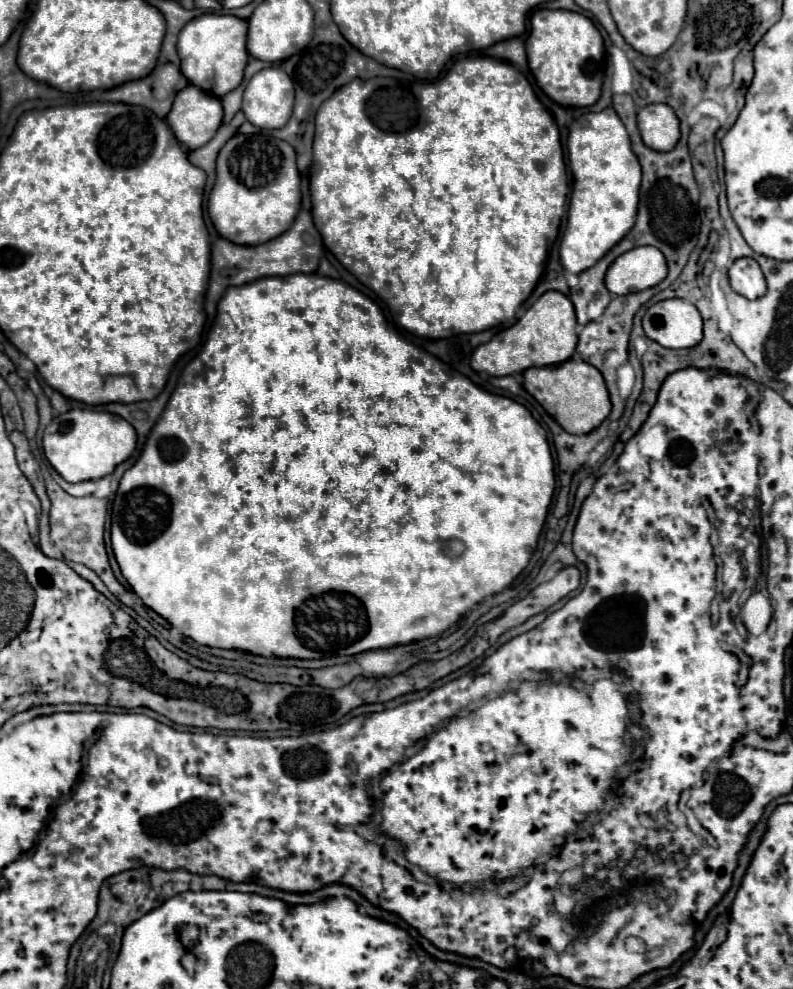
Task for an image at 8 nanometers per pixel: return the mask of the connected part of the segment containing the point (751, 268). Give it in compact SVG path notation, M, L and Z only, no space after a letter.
M753 258L735 260L735 264L729 268L729 282L737 294L749 300L757 300L767 292L765 276Z

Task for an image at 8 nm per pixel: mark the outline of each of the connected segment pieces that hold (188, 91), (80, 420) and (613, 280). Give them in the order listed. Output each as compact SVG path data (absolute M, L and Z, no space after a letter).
M193 84L183 88L175 96L173 108L167 116L167 122L173 128L177 140L189 150L207 144L221 126L221 120L223 120L221 100Z
M69 410L53 418L43 434L43 450L51 466L67 482L97 480L115 470L135 450L135 428L121 416L99 410Z
M639 246L621 254L607 270L605 284L611 294L631 294L657 286L667 276L667 260L659 248Z

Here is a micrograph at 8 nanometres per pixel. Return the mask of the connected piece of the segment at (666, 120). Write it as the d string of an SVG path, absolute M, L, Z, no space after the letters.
M649 104L637 116L643 142L659 152L669 152L679 142L679 118L669 104Z

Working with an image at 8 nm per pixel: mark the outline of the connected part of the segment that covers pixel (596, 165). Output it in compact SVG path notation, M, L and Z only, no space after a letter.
M613 108L587 112L569 128L569 166L573 174L573 192L569 200L567 230L559 254L561 264L571 274L595 266L635 224L641 188L641 164L631 150L629 134Z

